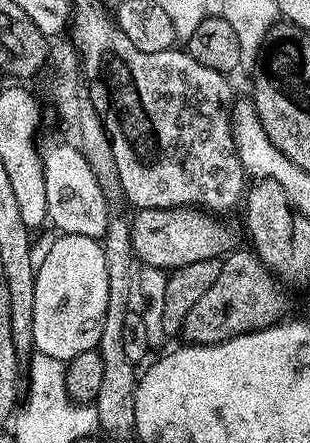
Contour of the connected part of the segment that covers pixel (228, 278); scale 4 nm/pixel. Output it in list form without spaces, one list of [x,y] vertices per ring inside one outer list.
[[[238,248],[228,251],[224,256],[226,258],[221,262],[221,271],[215,279],[215,284],[207,288],[207,293],[191,308],[191,312],[187,312],[183,320],[180,337],[186,343],[194,346],[214,346],[216,342],[225,342],[251,330],[264,330],[267,326],[276,326],[293,306],[292,300],[289,299],[290,291],[274,278],[252,249]]]

